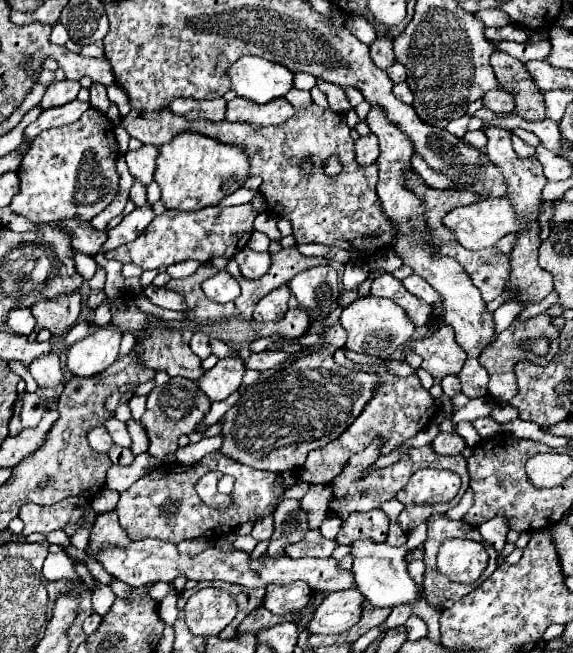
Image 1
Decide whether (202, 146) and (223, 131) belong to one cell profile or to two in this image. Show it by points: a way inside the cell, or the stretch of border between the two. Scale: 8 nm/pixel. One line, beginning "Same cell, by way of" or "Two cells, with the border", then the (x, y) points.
Two cells, with the border (177, 137), (182, 133), (194, 132), (207, 136), (207, 138), (218, 140), (218, 143), (225, 143), (244, 150)

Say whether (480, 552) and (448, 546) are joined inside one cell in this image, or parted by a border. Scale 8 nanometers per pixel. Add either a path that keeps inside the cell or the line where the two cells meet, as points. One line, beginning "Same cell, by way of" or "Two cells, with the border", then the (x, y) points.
Same cell, by way of (464, 550)

